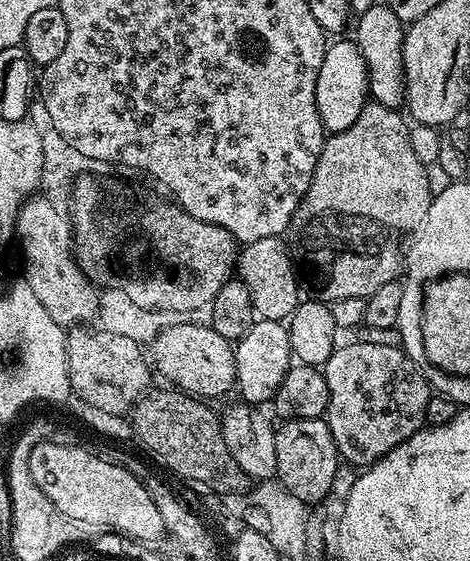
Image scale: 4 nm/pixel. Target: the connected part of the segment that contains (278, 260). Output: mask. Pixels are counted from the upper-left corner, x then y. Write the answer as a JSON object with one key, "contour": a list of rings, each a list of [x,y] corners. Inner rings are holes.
{"contour":[[[283,237],[254,240],[239,251],[235,273],[250,292],[250,304],[254,304],[257,319],[265,318],[284,322],[291,318],[302,301],[302,278],[294,261],[293,251]]]}

